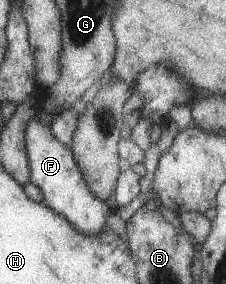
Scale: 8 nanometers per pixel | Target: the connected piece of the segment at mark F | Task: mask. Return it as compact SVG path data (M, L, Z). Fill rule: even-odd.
M36 114L27 123L27 127L23 131L26 157L30 169L29 179L41 189L43 203L49 209L55 211L55 213L59 213L65 217L73 225L73 229L77 229L83 235L97 235L99 231L103 231L107 227L105 219L107 219L112 210L107 207L105 201L97 199L89 191L81 175L81 171L79 171L79 167L75 163L71 150L68 146L57 141L56 137L53 137L49 126L47 123L41 123L37 119Z

